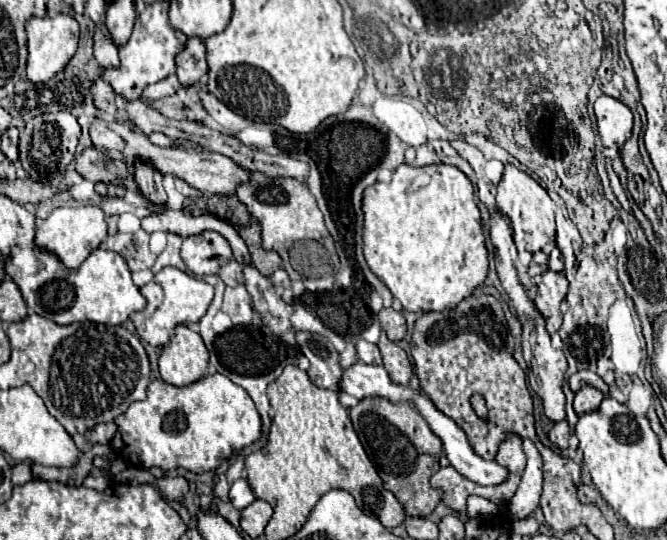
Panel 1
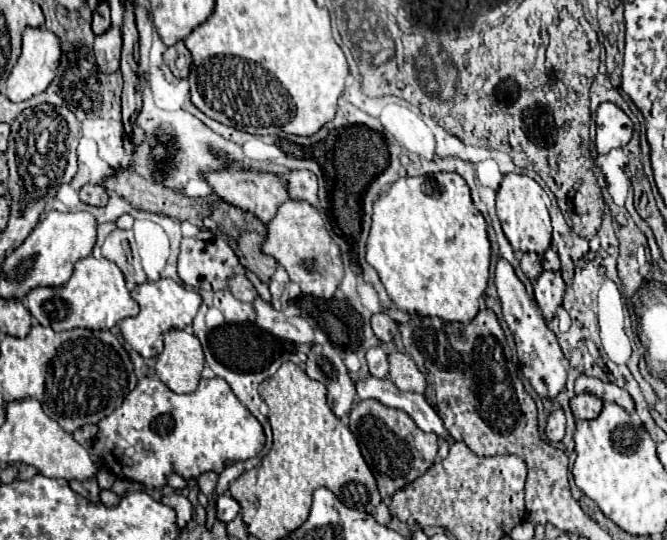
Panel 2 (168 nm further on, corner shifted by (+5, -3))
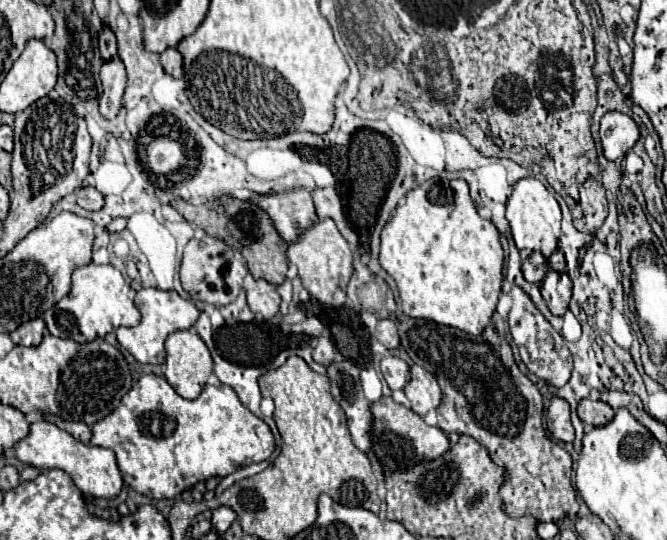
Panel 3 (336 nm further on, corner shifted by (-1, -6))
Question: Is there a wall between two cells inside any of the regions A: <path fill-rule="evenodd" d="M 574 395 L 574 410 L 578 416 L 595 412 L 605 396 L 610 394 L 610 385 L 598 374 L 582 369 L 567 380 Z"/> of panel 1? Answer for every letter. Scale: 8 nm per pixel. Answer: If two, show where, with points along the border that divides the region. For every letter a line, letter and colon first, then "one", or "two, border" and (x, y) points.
A: two, border (575, 393), (586, 384), (597, 387), (605, 395)

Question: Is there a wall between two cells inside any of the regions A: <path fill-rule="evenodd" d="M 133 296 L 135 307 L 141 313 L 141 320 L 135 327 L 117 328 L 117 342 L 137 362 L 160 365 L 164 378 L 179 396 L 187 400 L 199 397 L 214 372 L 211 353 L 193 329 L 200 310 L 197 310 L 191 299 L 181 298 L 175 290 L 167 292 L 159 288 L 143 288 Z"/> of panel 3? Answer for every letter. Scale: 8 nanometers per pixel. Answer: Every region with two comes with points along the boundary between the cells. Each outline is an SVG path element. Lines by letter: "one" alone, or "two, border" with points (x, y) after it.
A: two, border (192, 328), (175, 331), (163, 342), (165, 361), (162, 367)

